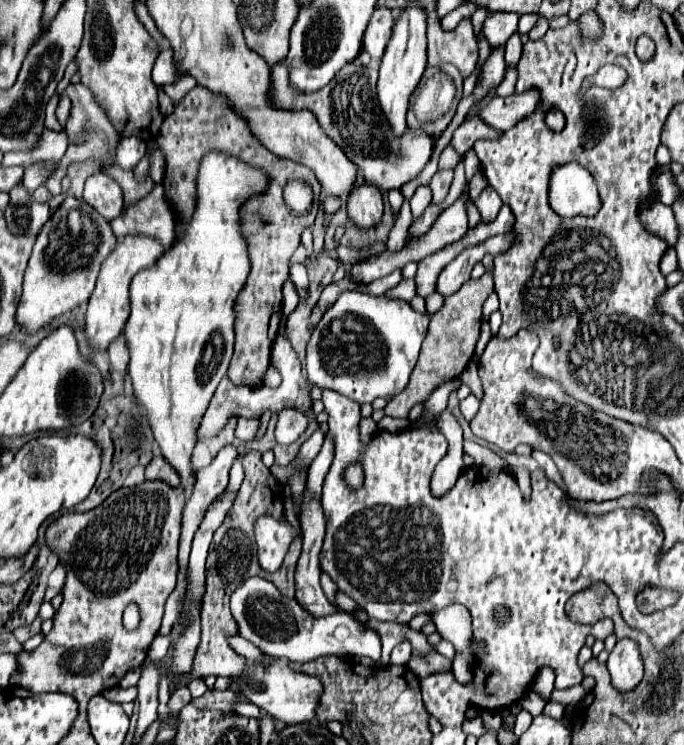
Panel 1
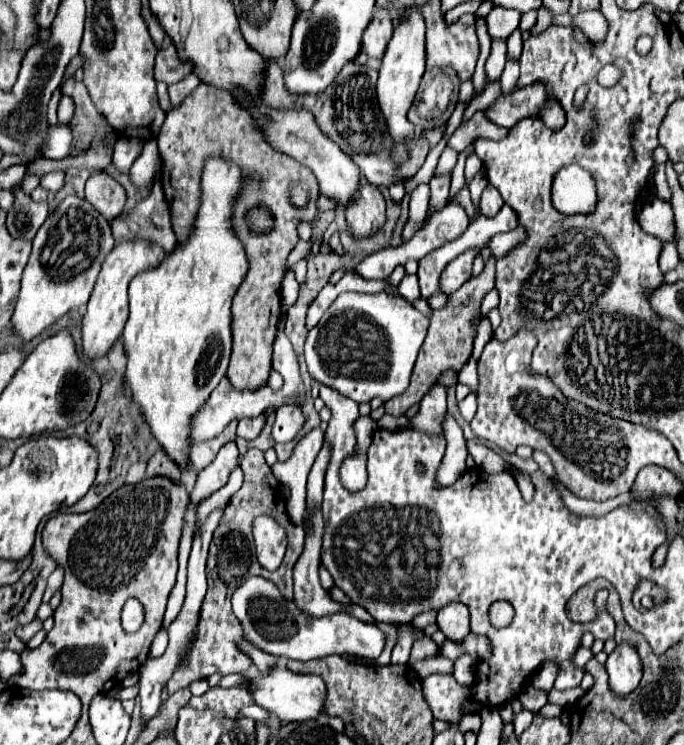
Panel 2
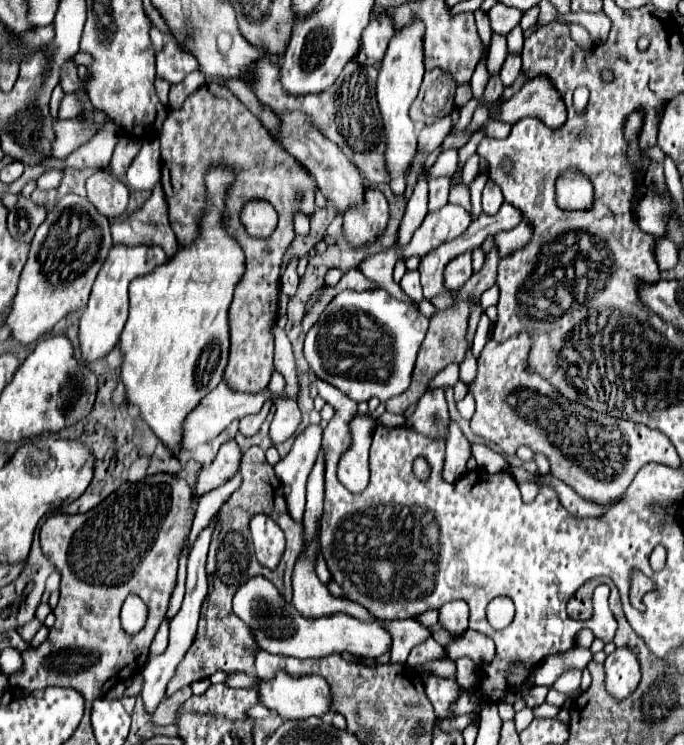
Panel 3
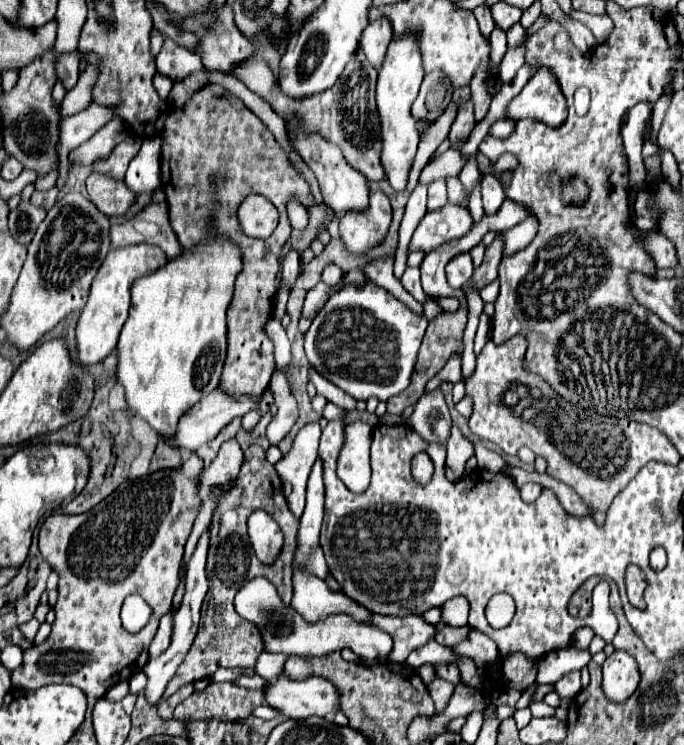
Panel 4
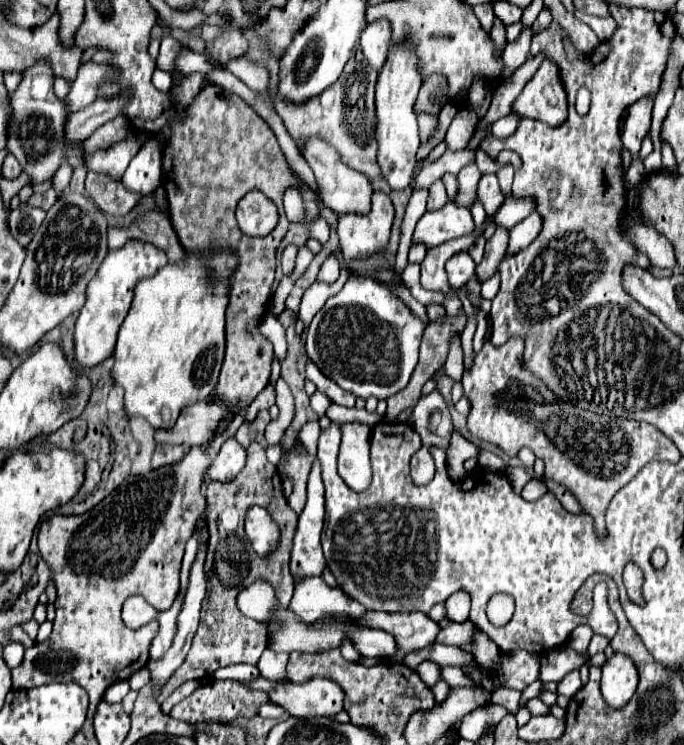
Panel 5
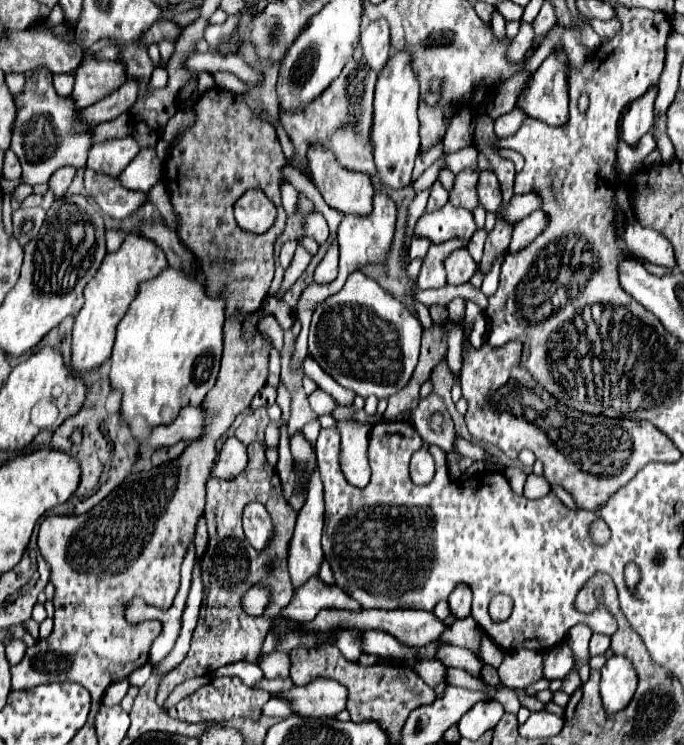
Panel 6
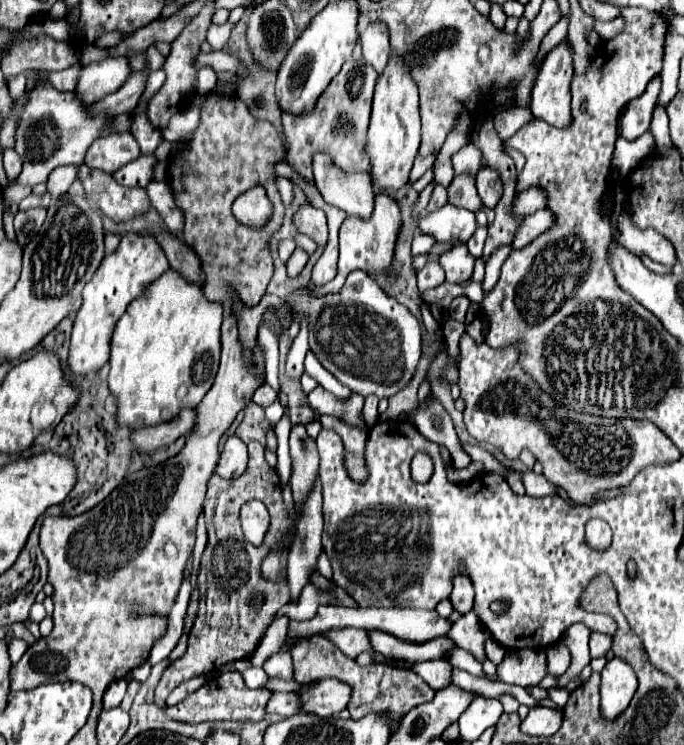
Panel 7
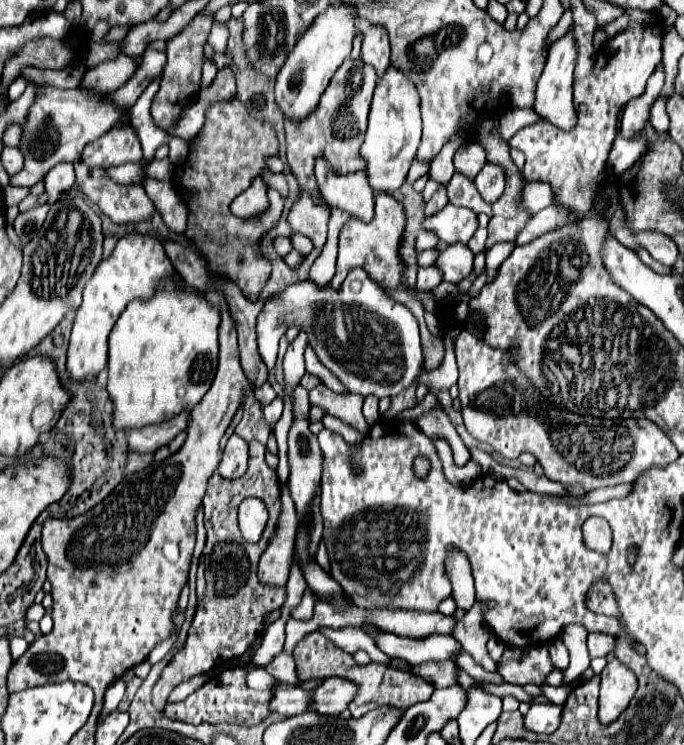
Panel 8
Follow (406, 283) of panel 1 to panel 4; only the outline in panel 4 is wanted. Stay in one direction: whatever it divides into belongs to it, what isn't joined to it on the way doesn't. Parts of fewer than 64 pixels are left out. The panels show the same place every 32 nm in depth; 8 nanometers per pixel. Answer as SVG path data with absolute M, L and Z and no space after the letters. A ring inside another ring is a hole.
M406 268L406 272L404 272L404 276L400 278L400 282L402 282L402 286L420 302L420 304L424 304L424 302L428 302L428 300L438 300L438 296L428 296L424 290L422 290L422 286L420 286L420 268Z

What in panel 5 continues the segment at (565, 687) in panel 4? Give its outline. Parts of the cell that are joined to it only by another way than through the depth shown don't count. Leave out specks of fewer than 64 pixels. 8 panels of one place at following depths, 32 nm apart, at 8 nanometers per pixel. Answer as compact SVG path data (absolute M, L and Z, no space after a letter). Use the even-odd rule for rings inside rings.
M574 672L574 674L566 674L566 676L560 680L558 694L564 694L564 696L572 698L572 696L578 692L580 686L582 686L582 682L580 682L580 674L578 674L578 672Z

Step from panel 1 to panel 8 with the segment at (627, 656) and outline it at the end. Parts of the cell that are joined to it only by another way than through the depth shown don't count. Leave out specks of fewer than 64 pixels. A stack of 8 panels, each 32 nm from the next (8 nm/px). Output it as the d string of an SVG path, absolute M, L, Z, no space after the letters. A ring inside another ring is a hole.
M612 660L600 674L600 724L612 724L630 704L636 694L636 676L620 660Z

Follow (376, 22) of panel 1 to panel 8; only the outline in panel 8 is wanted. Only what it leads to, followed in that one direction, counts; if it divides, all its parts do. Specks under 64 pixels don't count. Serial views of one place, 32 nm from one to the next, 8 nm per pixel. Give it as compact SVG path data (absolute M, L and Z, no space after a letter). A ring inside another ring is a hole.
M370 26L362 34L362 60L366 64L372 64L376 70L376 76L382 78L390 66L390 44L388 44L388 32L380 26Z

